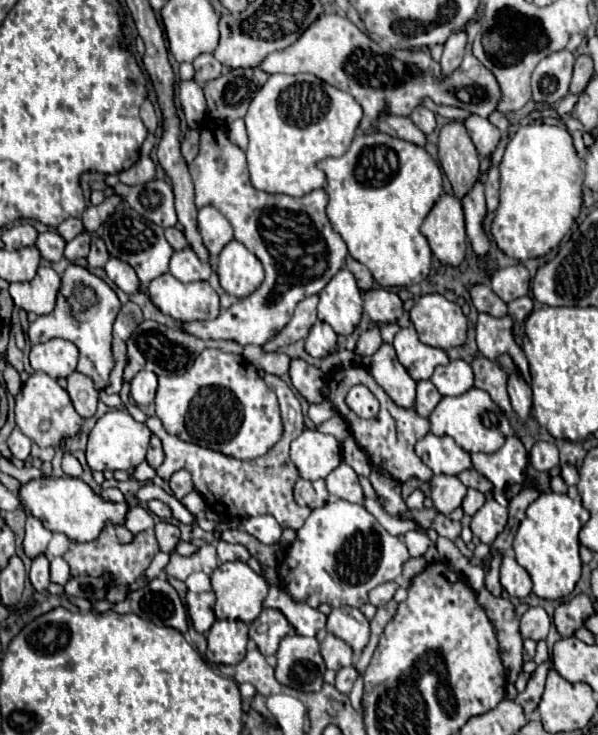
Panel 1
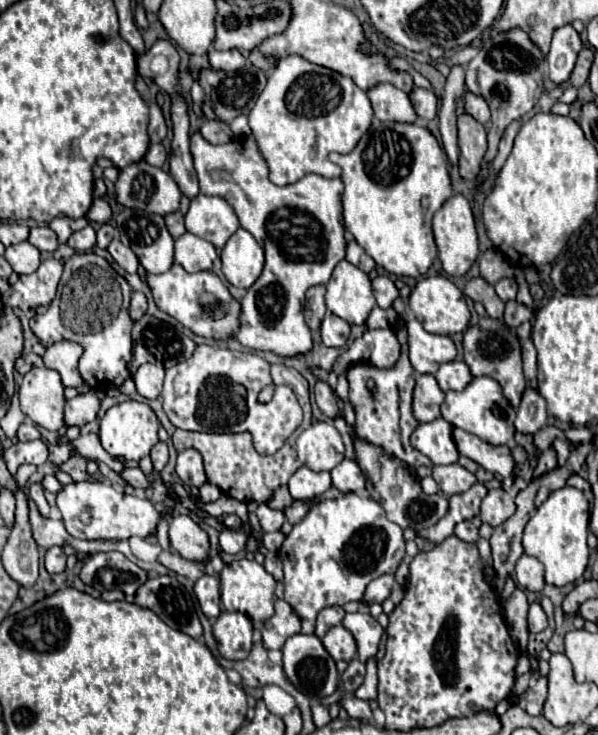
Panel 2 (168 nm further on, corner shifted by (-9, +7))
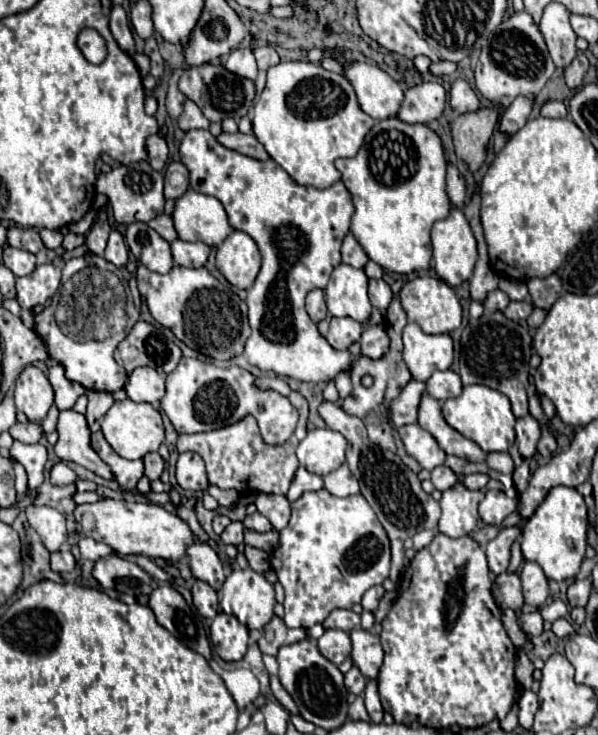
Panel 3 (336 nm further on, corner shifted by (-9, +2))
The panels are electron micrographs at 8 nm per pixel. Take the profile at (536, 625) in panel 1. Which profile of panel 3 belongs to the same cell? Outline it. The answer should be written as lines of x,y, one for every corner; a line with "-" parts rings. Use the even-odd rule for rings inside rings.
532,612
532,614
522,614
520,618
520,624
522,624
522,630
528,634
528,636
540,636
542,634
542,616
540,612

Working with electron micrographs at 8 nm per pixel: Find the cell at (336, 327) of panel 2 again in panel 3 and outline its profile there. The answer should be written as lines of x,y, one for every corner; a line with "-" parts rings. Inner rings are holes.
332,318
328,330
328,344
336,350
346,350
350,344
358,342
362,334
362,324
350,318

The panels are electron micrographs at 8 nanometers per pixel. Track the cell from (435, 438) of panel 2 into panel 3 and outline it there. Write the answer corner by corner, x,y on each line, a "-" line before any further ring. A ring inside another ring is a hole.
406,424
398,428
398,436
404,442
406,452
420,462
422,468
434,470
436,466
444,464
446,452
438,446
438,442
422,430
418,424

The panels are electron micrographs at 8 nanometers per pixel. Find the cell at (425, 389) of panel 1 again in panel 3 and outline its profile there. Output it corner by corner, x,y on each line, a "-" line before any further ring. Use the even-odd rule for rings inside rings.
410,380
406,388
400,392
398,398
392,400
390,404
390,418
394,426
404,426
404,424
414,424
418,416
418,402
424,392
424,384
418,380

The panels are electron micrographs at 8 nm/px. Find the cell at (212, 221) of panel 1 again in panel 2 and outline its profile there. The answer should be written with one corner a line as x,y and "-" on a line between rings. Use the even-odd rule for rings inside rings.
198,195
190,201
190,209
184,215
186,229
222,249
230,235
240,227
234,209
222,197

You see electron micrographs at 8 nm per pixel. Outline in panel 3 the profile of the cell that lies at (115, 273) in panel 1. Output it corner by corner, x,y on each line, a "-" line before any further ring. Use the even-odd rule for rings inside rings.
112,230
110,232
108,246
104,250
104,258
108,262
112,262
114,266
118,266
118,268
126,266
126,262
128,262
128,246
124,242
124,236
118,230

